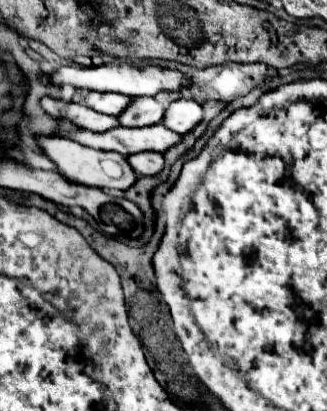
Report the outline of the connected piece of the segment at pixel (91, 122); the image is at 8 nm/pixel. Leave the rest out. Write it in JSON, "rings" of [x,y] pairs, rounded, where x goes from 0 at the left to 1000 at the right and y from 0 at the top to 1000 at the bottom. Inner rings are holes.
{"rings":[[[128,238],[128,263],[171,282],[171,287],[190,287],[202,282],[208,292],[232,297],[245,311],[263,311],[263,316],[281,316],[281,321],[330,321],[343,311],[361,311],[367,297],[361,287],[349,282],[330,282],[330,277],[306,277],[269,258],[251,258],[251,253],[226,253],[226,248],[190,248],[190,243],[165,243],[165,238]]]}

